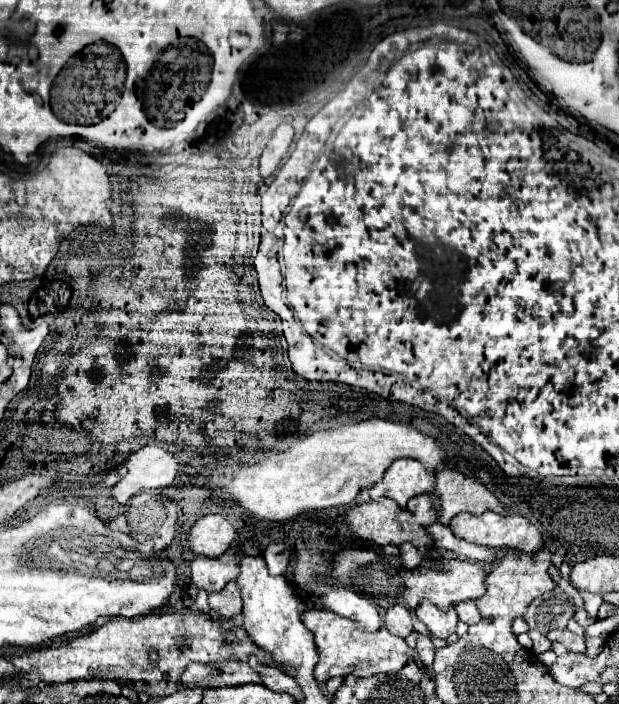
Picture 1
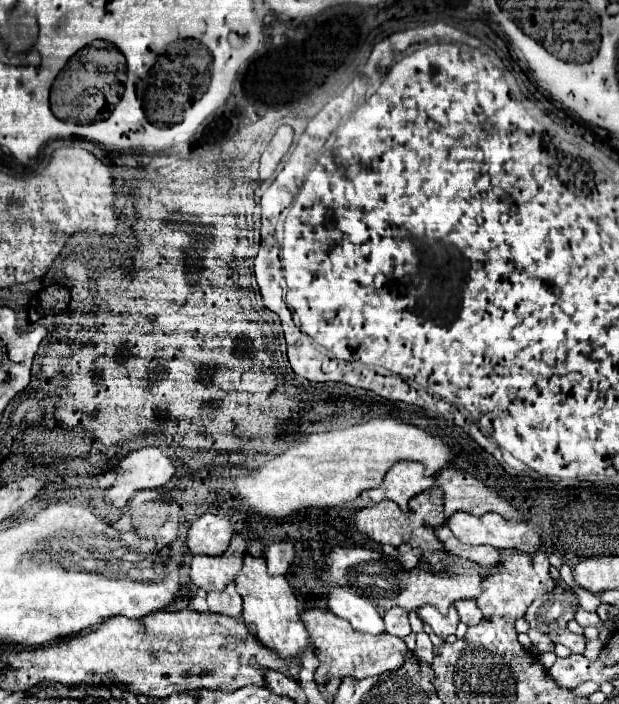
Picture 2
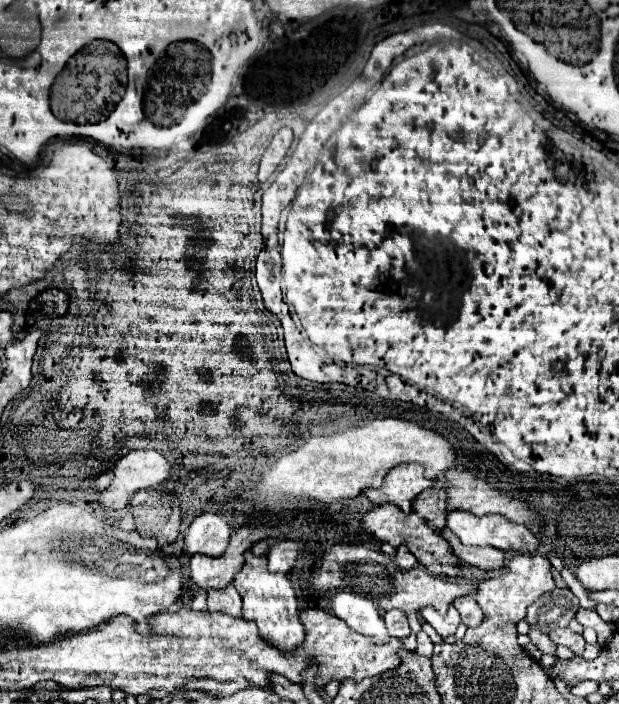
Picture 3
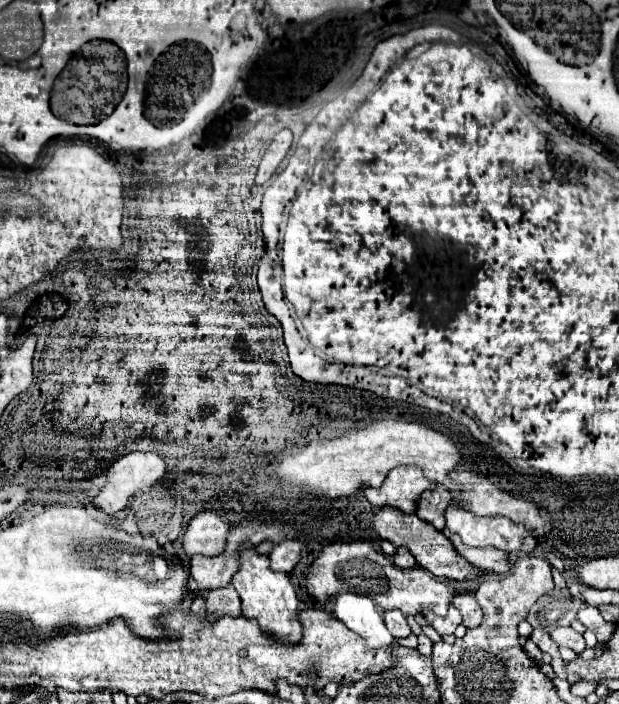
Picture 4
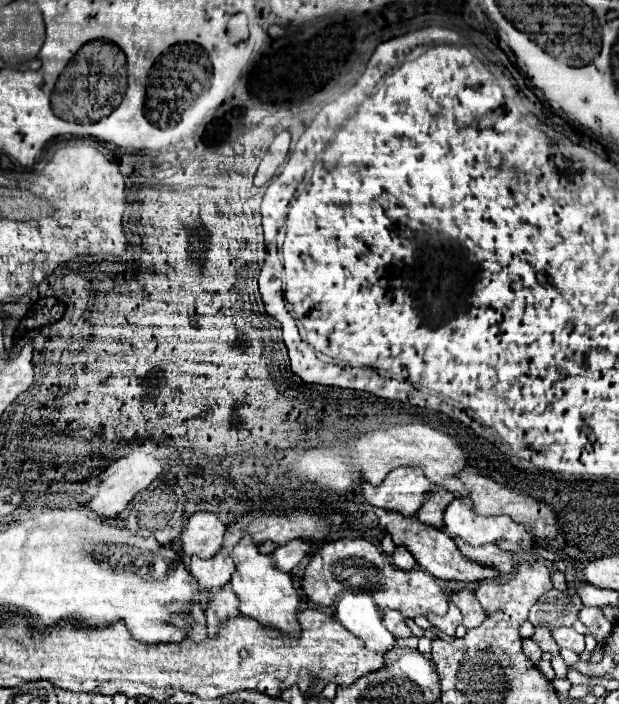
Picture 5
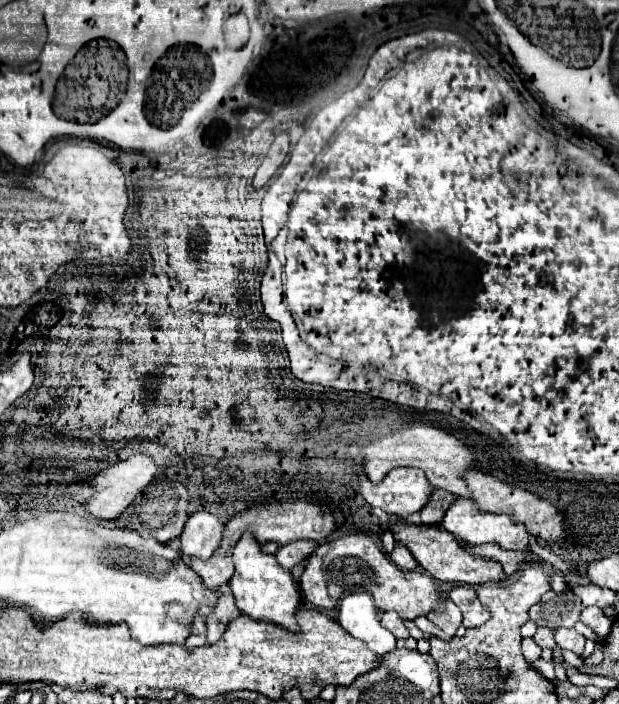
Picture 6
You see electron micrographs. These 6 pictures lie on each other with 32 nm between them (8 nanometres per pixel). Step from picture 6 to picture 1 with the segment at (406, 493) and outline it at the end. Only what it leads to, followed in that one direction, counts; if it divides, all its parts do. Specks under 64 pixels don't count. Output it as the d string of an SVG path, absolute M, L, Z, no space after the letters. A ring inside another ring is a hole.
M398 458L386 470L382 482L370 488L370 498L378 500L380 496L392 498L400 508L406 508L406 502L414 496L432 492L434 472L428 472L418 460Z

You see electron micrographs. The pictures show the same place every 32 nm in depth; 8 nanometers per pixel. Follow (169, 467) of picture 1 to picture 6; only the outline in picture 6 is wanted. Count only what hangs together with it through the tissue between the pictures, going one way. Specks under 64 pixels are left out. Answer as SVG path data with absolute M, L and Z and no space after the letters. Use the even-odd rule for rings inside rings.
M132 454L130 458L108 466L106 470L102 470L94 476L94 480L92 480L94 496L86 502L86 510L104 520L118 518L126 510L126 506L154 480L156 472L158 472L158 464L154 462L152 456L146 456L146 454Z

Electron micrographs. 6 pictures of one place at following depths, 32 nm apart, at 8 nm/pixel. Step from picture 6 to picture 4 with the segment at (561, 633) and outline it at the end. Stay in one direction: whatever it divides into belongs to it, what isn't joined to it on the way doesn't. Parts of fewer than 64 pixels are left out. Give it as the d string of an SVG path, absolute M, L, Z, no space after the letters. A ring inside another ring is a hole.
M556 628L550 632L550 638L558 644L558 646L566 646L572 648L576 654L584 652L584 638L582 634L574 632L572 628Z

